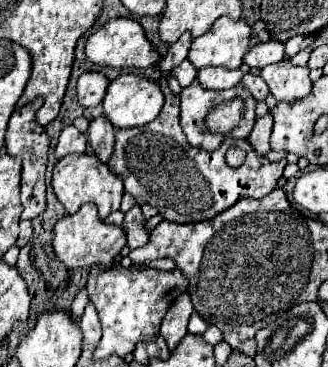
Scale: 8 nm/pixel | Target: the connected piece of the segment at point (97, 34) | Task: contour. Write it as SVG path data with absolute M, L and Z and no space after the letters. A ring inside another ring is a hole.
M120 17L120 19L112 19L106 25L102 25L98 31L94 31L88 41L86 41L86 55L90 63L96 65L108 65L108 67L152 67L154 63L160 61L160 53L150 45L142 25L136 19L128 19L128 17Z

